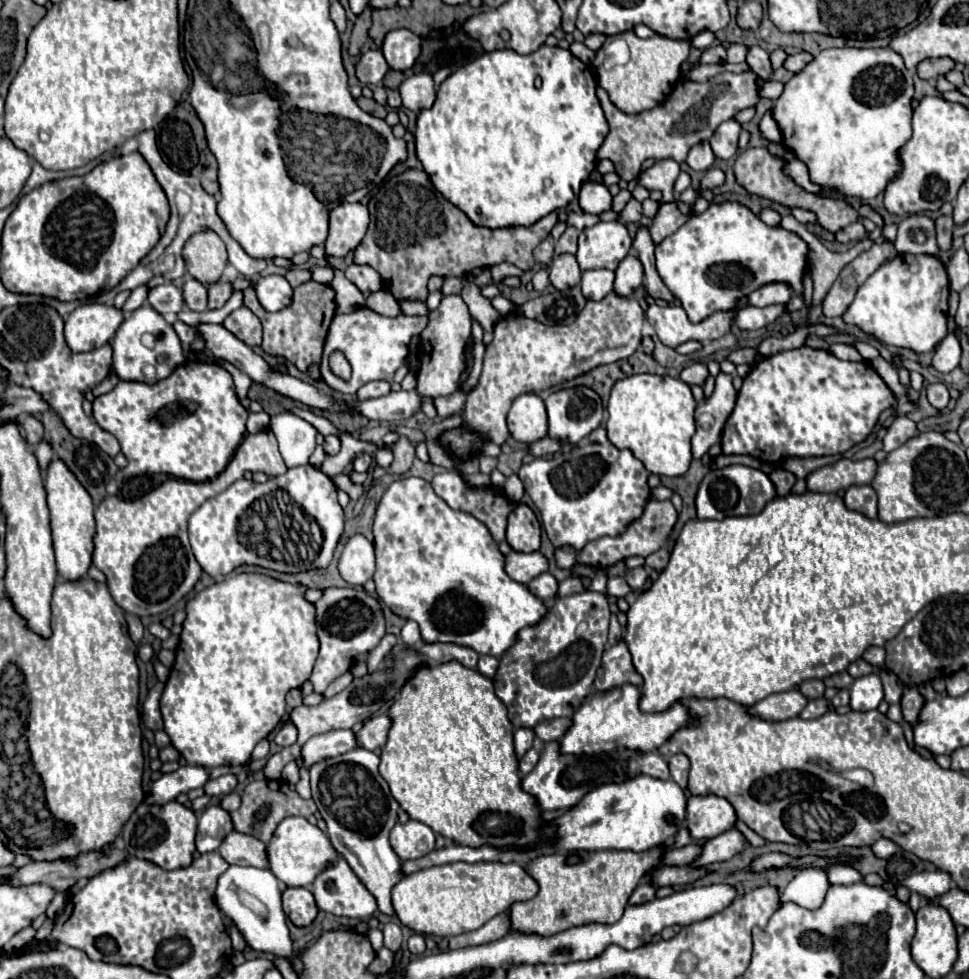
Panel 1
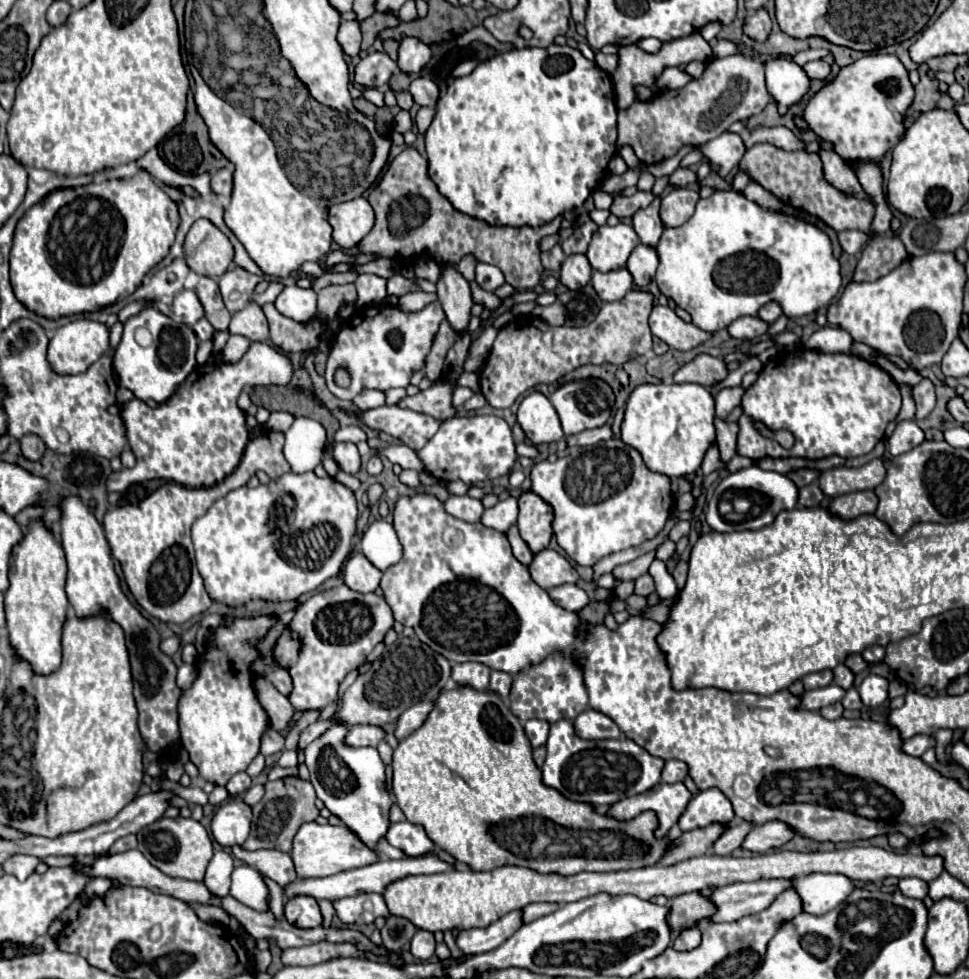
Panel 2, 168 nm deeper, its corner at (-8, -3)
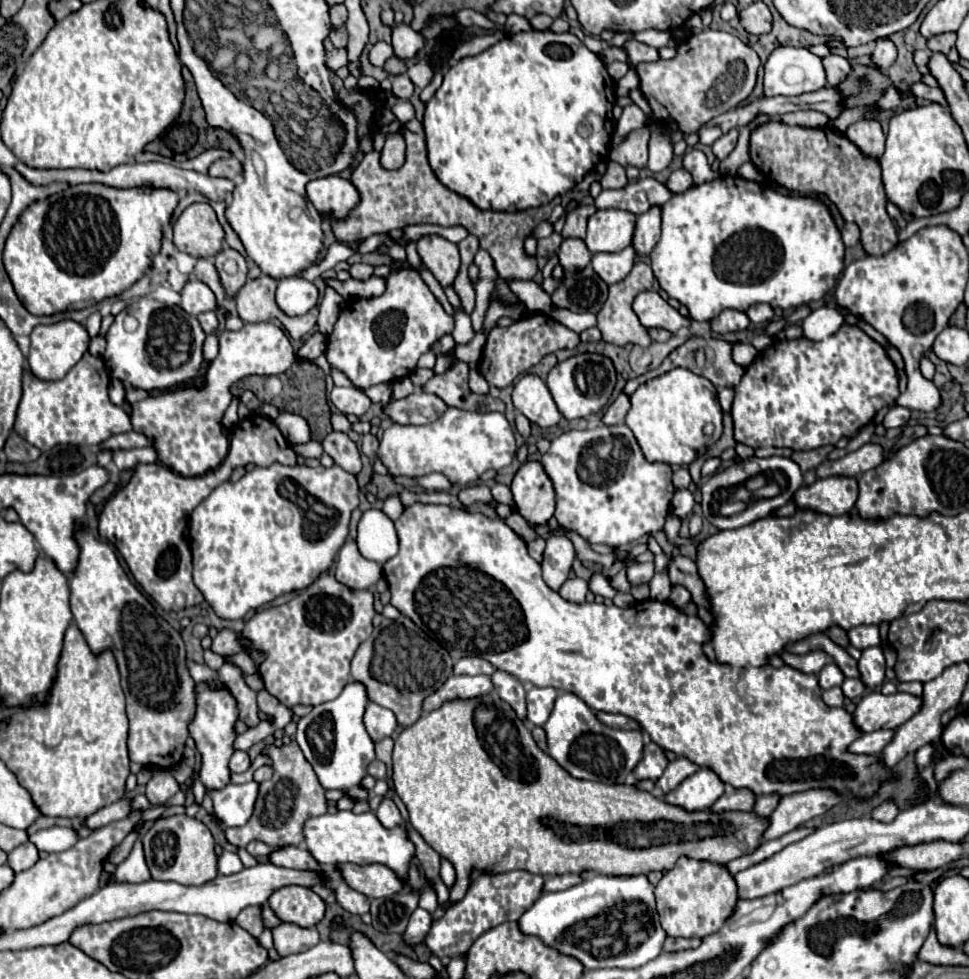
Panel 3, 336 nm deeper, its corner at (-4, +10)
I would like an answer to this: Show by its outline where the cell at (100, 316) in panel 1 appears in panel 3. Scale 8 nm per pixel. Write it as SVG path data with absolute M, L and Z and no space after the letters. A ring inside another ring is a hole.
M60 321L60 323L52 323L52 325L38 325L30 333L30 351L26 355L30 373L42 381L62 379L82 359L82 355L88 351L88 341L90 341L90 337L88 337L86 329L76 321Z

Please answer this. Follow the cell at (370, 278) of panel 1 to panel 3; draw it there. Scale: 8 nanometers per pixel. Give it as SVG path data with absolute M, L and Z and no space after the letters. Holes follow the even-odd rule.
M354 263L352 267L350 267L350 277L352 279L360 279L360 281L366 281L366 279L370 279L372 277L372 267L370 265L364 265L364 263Z

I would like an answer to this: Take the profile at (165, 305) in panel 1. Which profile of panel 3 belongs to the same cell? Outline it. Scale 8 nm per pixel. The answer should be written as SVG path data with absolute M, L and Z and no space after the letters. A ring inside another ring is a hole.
M190 277L188 285L184 285L180 295L182 295L182 309L190 315L216 311L216 307L218 307L212 289L206 283L198 281L196 277Z

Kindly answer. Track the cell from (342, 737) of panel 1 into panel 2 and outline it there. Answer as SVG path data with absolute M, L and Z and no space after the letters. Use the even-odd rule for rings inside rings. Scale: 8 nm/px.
M352 726L344 738L348 746L362 748L362 746L376 746L384 738L384 730L378 726Z

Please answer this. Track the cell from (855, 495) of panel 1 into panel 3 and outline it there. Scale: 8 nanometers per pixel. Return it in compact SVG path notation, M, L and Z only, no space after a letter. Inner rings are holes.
M852 477L816 479L812 485L800 487L792 501L798 509L812 509L826 515L846 515L854 509L858 497L858 483Z

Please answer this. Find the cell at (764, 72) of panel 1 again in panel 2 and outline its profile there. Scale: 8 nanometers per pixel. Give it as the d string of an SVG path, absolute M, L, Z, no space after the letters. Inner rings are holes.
M774 58L764 62L766 68L766 86L772 98L778 102L780 112L788 112L788 108L806 94L810 80L804 70L786 58Z

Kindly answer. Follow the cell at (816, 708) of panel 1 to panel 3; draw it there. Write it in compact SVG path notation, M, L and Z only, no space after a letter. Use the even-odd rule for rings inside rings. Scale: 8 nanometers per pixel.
M840 687L826 689L822 697L824 697L824 703L826 703L828 707L842 707L842 703L844 703L844 693L842 693Z

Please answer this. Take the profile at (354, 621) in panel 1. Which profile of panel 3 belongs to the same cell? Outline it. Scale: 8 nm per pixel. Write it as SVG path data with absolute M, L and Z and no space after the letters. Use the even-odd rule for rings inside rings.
M322 575L292 601L256 613L246 621L240 635L228 629L220 631L212 641L212 651L222 657L248 651L264 653L258 673L266 691L286 707L298 703L314 707L336 699L352 679L350 661L360 643L372 633L372 617L376 613L372 601L372 591L350 591L336 577ZM242 637L250 647L240 643Z

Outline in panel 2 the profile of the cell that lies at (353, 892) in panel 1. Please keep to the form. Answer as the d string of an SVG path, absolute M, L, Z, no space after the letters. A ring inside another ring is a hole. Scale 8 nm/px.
M358 894L358 896L334 900L332 904L336 910L336 916L344 924L354 924L354 922L372 924L376 918L388 918L390 916L382 894Z

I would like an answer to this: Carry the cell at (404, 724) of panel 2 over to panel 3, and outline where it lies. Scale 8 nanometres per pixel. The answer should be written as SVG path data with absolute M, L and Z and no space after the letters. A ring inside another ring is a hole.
M454 675L450 677L428 701L424 701L424 711L434 711L446 701L456 701L456 699L478 699L484 695L490 695L494 691L494 683L488 675Z

